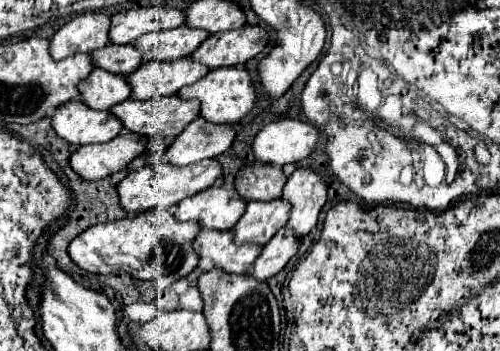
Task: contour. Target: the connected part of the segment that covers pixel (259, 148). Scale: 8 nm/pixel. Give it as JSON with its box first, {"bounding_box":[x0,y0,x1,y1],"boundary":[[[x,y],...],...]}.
{"bounding_box":[252,119,318,165],"boundary":[[[280,119],[268,123],[254,139],[252,153],[258,161],[270,165],[298,163],[310,157],[318,145],[318,129],[298,119]]]}

